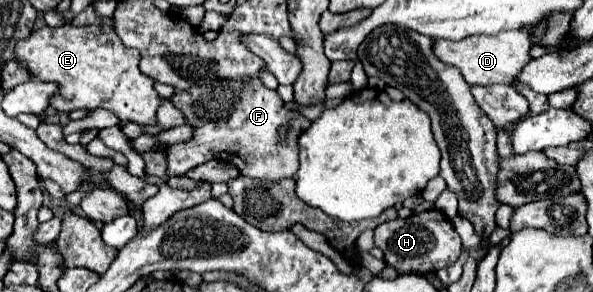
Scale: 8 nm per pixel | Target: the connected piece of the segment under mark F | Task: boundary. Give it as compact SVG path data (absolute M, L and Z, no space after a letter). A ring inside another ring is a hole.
M212 82L212 86L198 86L194 90L176 92L172 102L178 110L182 110L186 114L188 124L194 128L194 138L190 142L184 142L184 144L174 144L166 150L166 154L168 154L168 174L170 176L182 176L190 168L200 166L200 164L204 164L212 158L232 162L240 170L240 174L250 176L250 178L268 180L268 182L280 182L284 178L294 178L296 176L294 174L296 168L298 168L296 138L302 134L302 130L306 130L310 126L310 120L306 120L304 116L294 114L288 108L284 108L284 102L282 102L282 98L278 96L276 90L268 90L262 82L252 82L252 90L248 90L248 86L244 86L242 82ZM282 124L292 126L286 140L280 140L280 136L278 136L278 128Z

